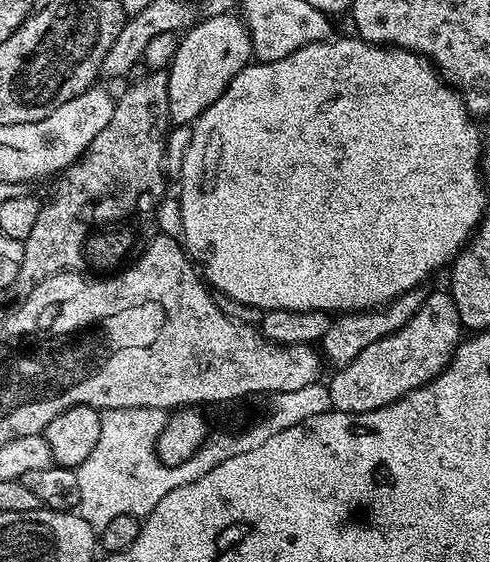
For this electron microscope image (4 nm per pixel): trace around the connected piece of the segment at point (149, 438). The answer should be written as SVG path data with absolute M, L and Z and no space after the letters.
M324 385L298 389L294 393L278 393L271 396L267 403L268 415L262 416L260 423L250 424L245 431L209 434L208 440L188 460L173 467L163 463L156 455L156 439L168 424L169 412L141 407L100 411L98 445L94 445L90 457L86 457L86 461L75 468L78 490L82 493L78 513L93 529L110 525L114 517L146 517L154 505L166 497L166 493L182 485L190 485L190 481L198 481L198 477L206 477L214 465L222 465L222 461L230 461L230 457L238 457L238 453L250 453L250 449L258 449L258 445L274 437L274 433L282 433L282 429L290 429L290 425L298 425L310 417L333 410L330 393Z

